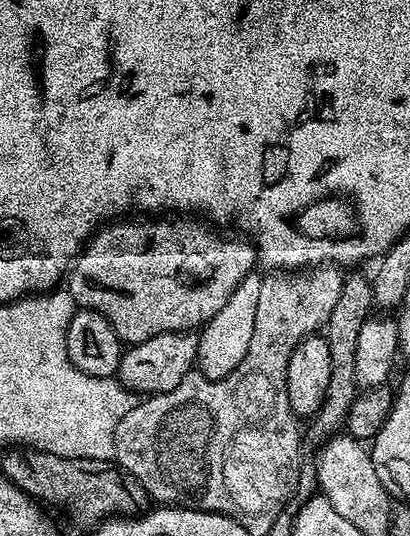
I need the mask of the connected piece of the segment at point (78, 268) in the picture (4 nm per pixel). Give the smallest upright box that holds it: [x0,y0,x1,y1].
[66,217,258,345]

